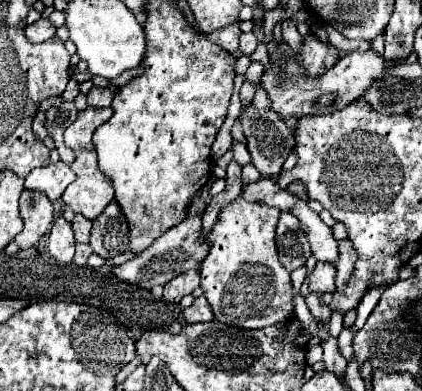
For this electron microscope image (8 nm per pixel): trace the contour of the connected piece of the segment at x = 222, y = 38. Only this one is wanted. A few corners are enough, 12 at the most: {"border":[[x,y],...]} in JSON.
{"border":[[239,21],[207,37],[233,53],[239,43]]}

